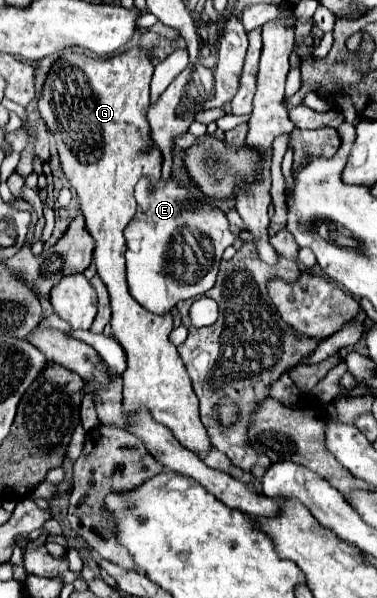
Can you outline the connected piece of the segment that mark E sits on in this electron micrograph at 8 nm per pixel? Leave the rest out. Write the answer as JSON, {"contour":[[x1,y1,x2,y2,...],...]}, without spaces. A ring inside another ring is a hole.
{"contour":[[141,179,135,187,135,199,137,199,137,213,131,219,131,223,125,229,125,239,127,239,127,285,129,285,129,293,131,297,143,305,145,309,149,309,151,313,157,315,165,315,169,313,181,299,191,299,191,297,199,297,205,295,213,285,215,285,215,277,217,277,217,269,219,269,219,261,223,251,235,243,235,239,239,235,231,233,229,229,229,221,225,217,225,213,215,207,205,203,207,213,197,213,201,211,201,207,195,207,191,203,191,185,183,185,177,183,175,179,159,179,155,185,149,179],[183,227,189,227,191,231,199,231,201,235,207,235,213,241,215,247,215,257,213,257,213,265,207,271,207,275,203,275,201,279,197,279,195,283,179,283,175,279,171,279,167,275,167,251,169,251,169,243,173,239,173,235,177,235]]}

